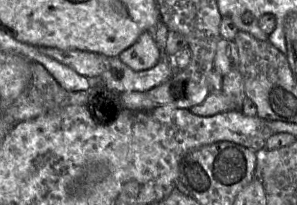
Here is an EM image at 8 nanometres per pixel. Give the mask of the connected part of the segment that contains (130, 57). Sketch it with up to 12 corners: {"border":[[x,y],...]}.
{"border":[[144,32],[117,58],[134,71],[158,63],[160,53]]}

